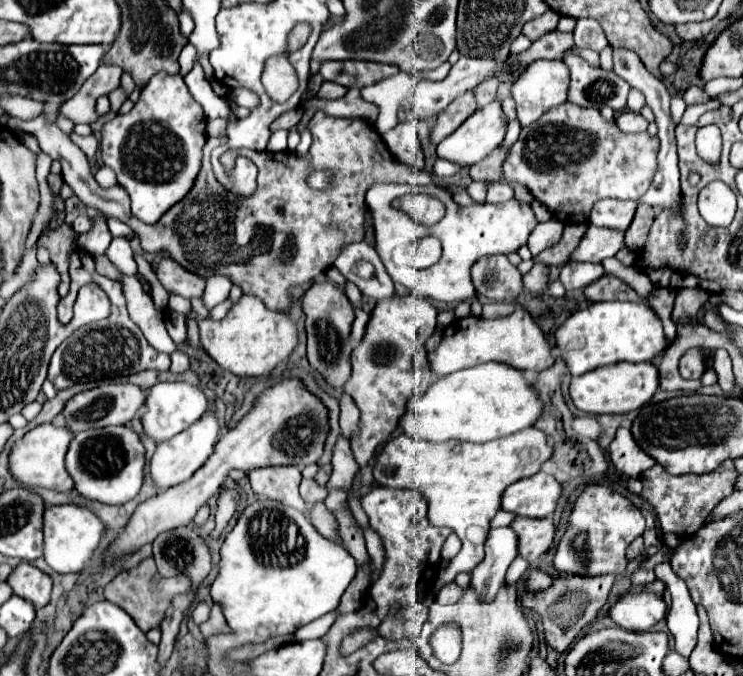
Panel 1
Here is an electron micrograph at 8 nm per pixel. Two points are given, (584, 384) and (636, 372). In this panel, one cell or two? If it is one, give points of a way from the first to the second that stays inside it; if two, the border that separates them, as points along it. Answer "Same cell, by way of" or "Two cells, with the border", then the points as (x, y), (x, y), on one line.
Same cell, by way of (603, 386)

